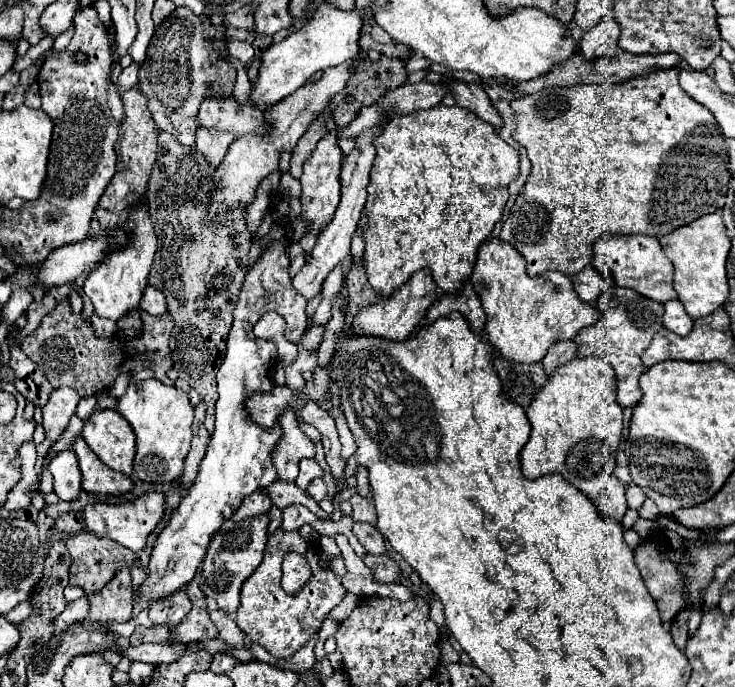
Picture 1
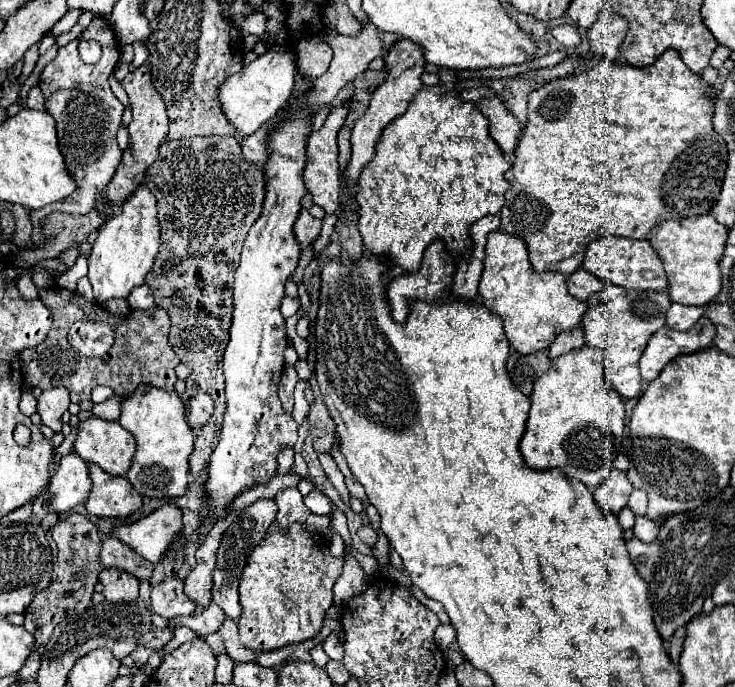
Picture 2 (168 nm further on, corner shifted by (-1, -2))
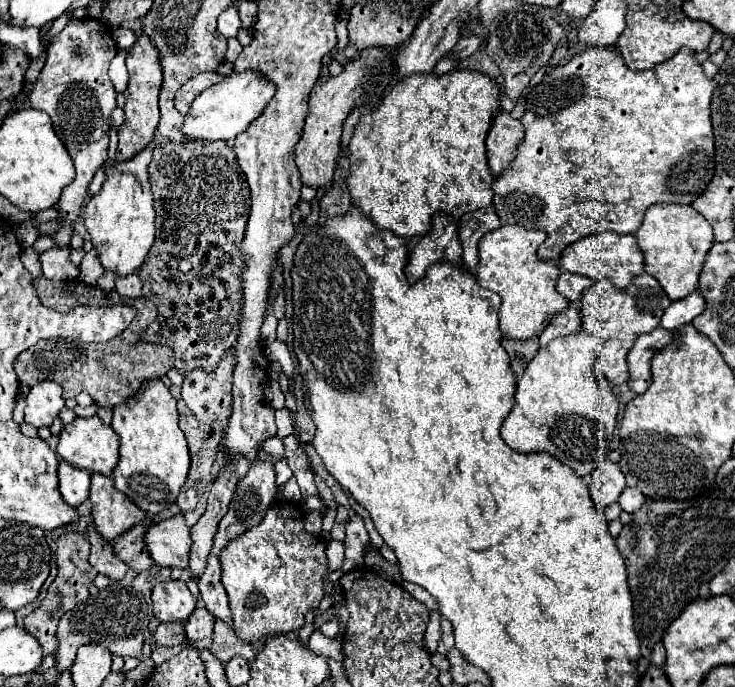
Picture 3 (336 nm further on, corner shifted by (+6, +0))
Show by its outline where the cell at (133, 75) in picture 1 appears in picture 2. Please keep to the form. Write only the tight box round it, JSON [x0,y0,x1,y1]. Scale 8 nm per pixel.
[131,41,147,67]

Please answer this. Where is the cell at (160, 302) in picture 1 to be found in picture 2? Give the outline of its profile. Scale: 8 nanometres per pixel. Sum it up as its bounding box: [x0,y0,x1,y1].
[127,285,155,309]

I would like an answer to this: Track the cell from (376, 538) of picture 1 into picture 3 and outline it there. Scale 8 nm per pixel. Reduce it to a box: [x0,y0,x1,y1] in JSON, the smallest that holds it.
[342,515,370,573]

